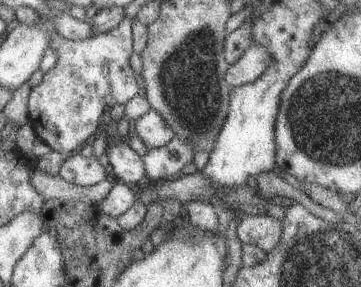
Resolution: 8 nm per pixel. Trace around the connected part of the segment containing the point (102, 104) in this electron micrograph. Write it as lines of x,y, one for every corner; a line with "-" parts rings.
124,19
110,31
83,39
69,39
49,32
49,48
54,49
58,59
54,67
43,75
43,80
31,89
29,95
29,123
36,127
37,136
57,152
79,151
84,141
92,135
102,118
102,111
113,105
128,104
140,93
141,81
132,70
128,60
134,52
132,48
132,19

